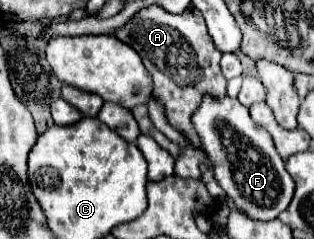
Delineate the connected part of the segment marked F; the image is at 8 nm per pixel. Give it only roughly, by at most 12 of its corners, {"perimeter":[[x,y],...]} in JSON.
{"perimeter":[[229,95],[191,123],[217,183],[253,221],[277,219],[295,181],[269,131]]}

